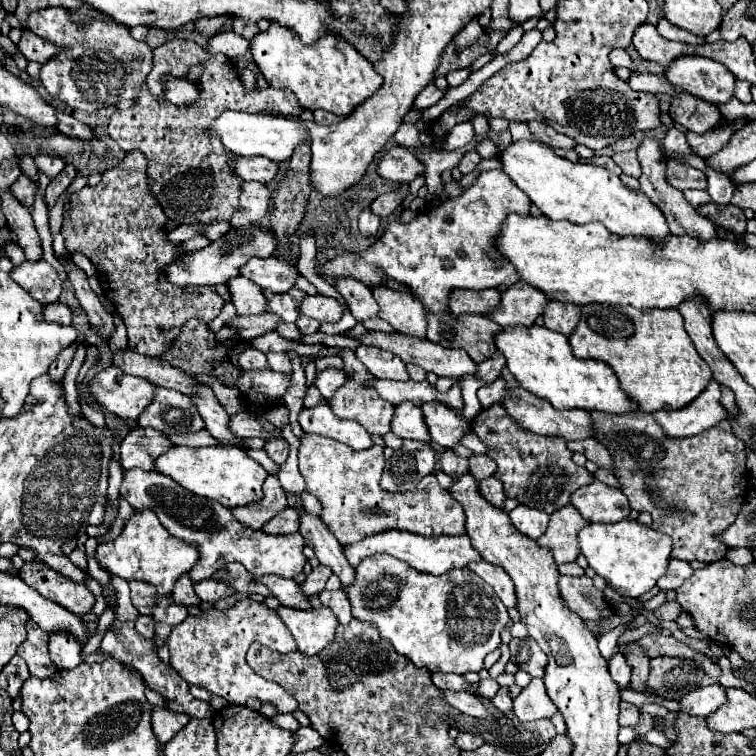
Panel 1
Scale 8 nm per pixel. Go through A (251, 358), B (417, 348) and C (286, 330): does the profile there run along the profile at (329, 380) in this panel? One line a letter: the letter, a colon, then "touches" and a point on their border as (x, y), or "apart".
A: apart
B: apart
C: apart

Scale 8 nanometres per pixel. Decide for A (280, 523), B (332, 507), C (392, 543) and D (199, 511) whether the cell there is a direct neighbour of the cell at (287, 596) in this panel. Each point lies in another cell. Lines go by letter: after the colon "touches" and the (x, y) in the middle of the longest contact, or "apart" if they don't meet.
A: apart
B: apart
C: apart
D: touches (274, 574)

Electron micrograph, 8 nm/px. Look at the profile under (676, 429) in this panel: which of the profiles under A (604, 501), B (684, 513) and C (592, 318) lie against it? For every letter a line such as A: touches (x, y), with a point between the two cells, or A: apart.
A: apart
B: touches (683, 437)
C: touches (687, 404)

